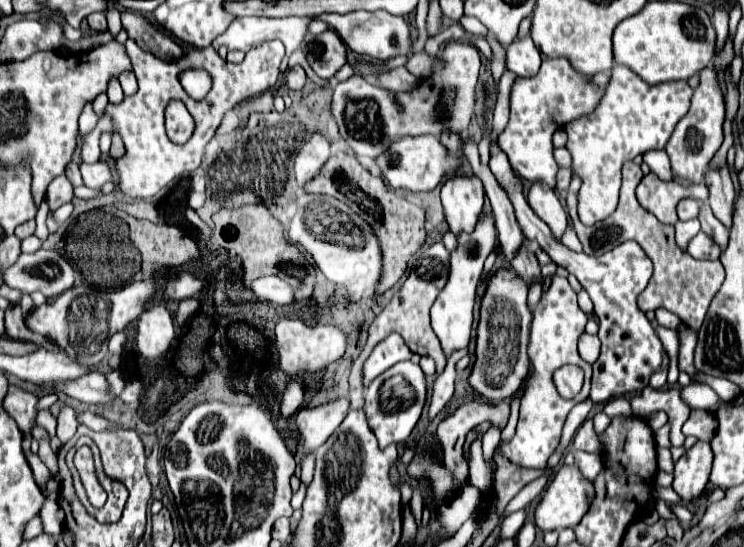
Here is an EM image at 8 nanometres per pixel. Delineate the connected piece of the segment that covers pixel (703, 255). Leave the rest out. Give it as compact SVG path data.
M704 232L696 234L688 244L688 254L698 260L718 260L722 248Z

